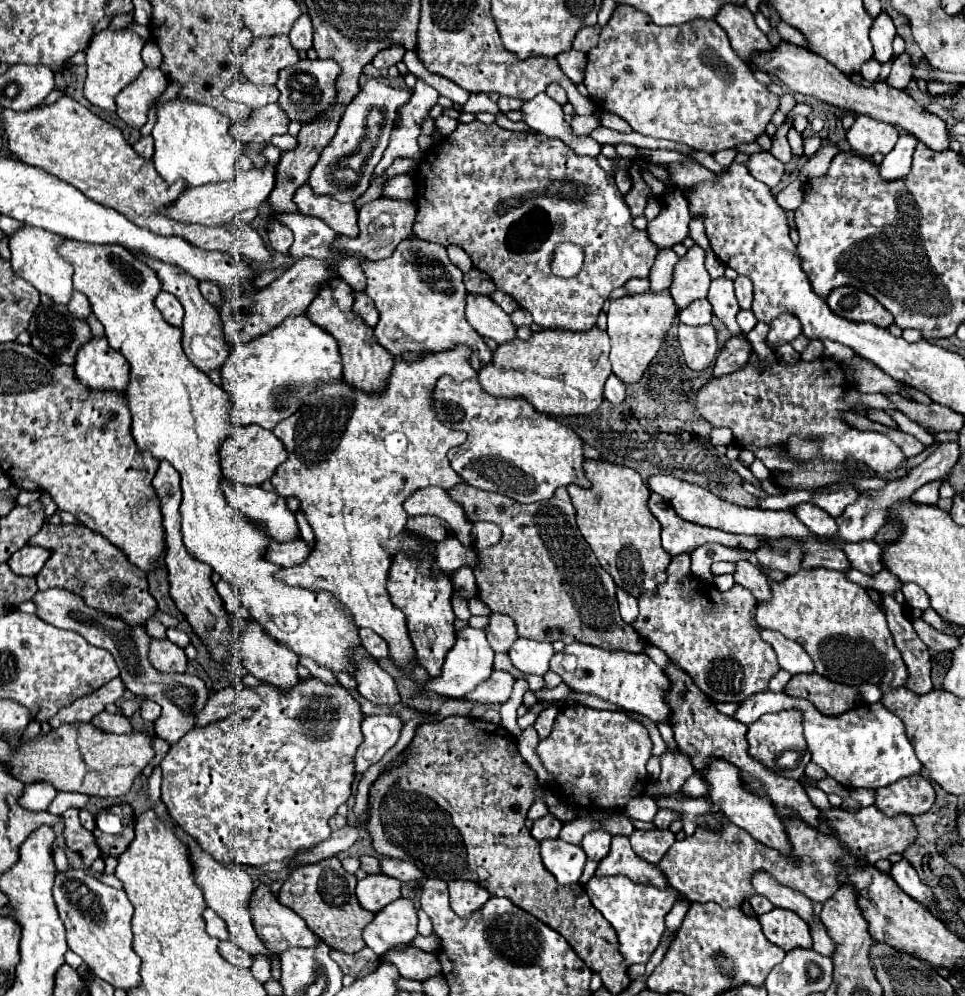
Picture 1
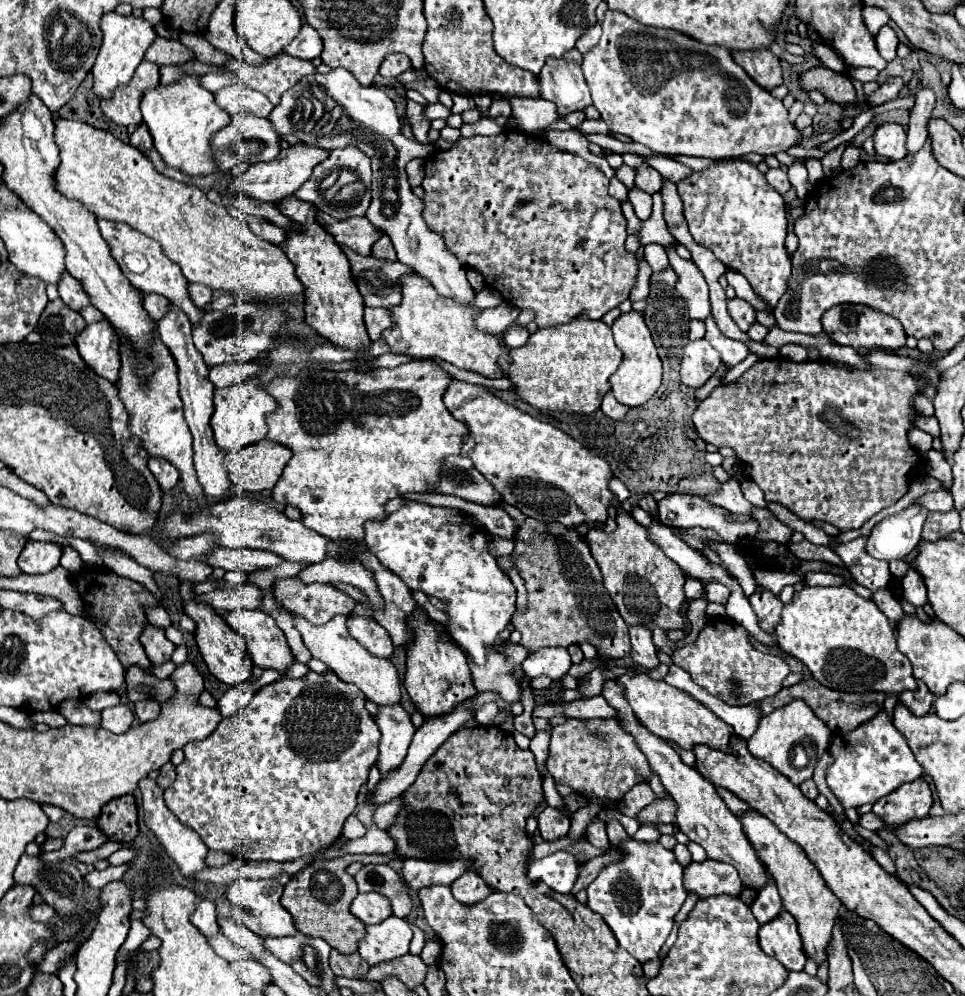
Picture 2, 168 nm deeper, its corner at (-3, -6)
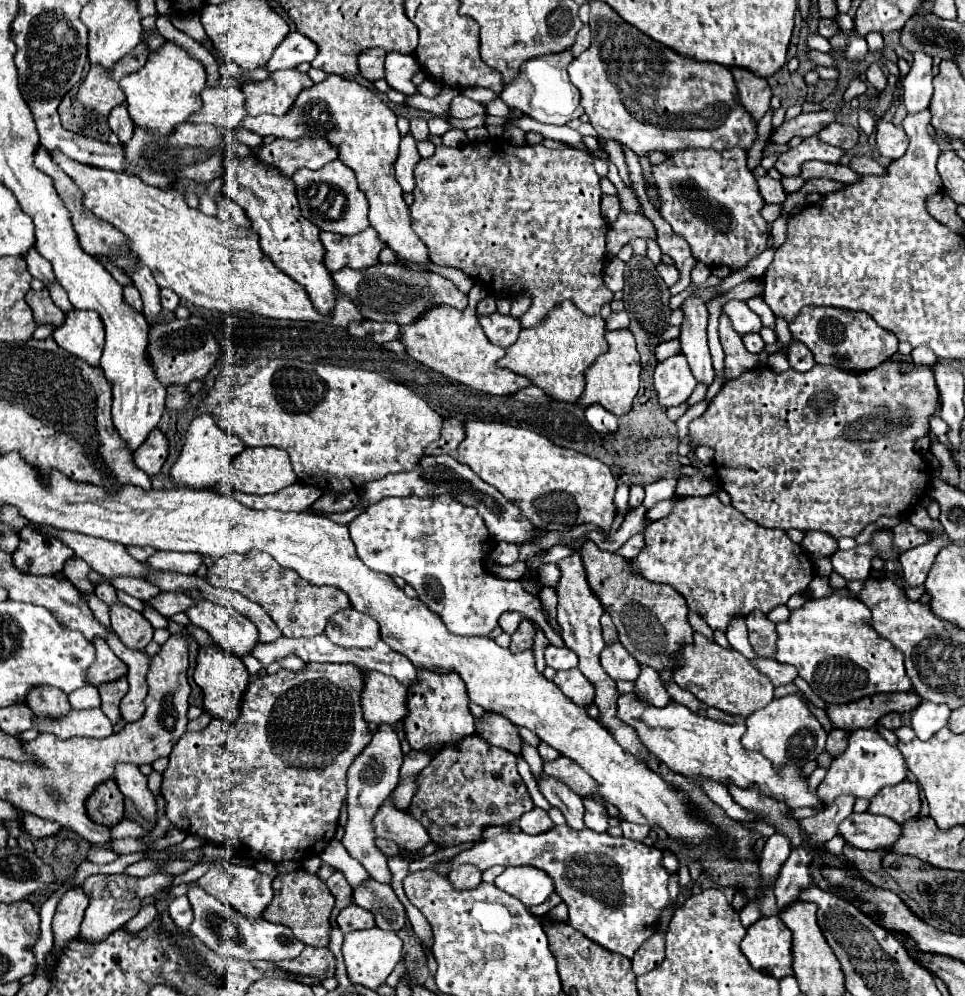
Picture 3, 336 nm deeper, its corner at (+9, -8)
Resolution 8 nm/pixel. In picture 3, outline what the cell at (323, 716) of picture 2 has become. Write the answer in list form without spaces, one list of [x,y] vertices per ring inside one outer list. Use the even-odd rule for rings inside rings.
[[[312,663],[312,665],[304,665],[300,671],[280,669],[274,675],[258,675],[258,679],[252,679],[246,689],[236,725],[230,727],[222,719],[212,719],[206,729],[198,733],[184,733],[182,739],[172,749],[168,769],[162,775],[164,779],[160,791],[162,797],[166,799],[166,815],[172,821],[172,825],[186,833],[196,833],[206,841],[226,845],[238,857],[244,859],[282,863],[282,861],[304,861],[312,855],[320,855],[336,833],[338,815],[346,799],[346,771],[356,759],[356,755],[362,753],[362,749],[372,739],[372,731],[368,729],[368,723],[362,719],[362,707],[360,707],[360,689],[364,687],[364,673],[366,673],[364,669],[350,663]]]

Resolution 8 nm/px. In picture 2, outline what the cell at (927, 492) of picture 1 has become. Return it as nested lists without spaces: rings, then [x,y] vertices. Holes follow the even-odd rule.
[[[910,505],[904,511],[882,519],[870,533],[866,551],[882,561],[904,559],[918,545],[924,521],[930,511],[924,505]]]

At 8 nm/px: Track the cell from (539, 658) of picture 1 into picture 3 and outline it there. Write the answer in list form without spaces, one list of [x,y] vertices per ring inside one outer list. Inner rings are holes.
[[[550,645],[546,649],[546,665],[554,667],[556,671],[560,671],[560,669],[574,669],[578,665],[578,657],[568,647],[554,647],[554,645]]]

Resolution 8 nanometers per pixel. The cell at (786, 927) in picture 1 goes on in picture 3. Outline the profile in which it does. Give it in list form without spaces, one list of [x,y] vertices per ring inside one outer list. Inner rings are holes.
[[[762,917],[750,925],[740,943],[740,949],[756,971],[764,971],[774,979],[794,975],[792,933],[780,917]]]

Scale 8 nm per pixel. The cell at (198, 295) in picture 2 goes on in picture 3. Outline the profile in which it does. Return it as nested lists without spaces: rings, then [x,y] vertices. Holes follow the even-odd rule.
[[[160,289],[160,305],[168,311],[174,311],[178,307],[178,295],[170,289]]]

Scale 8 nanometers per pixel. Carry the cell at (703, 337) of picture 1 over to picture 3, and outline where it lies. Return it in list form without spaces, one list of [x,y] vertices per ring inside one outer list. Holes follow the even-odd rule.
[[[682,353],[658,363],[652,377],[654,377],[654,389],[658,395],[660,409],[686,403],[686,399],[696,389],[696,379],[690,373],[688,361]]]

